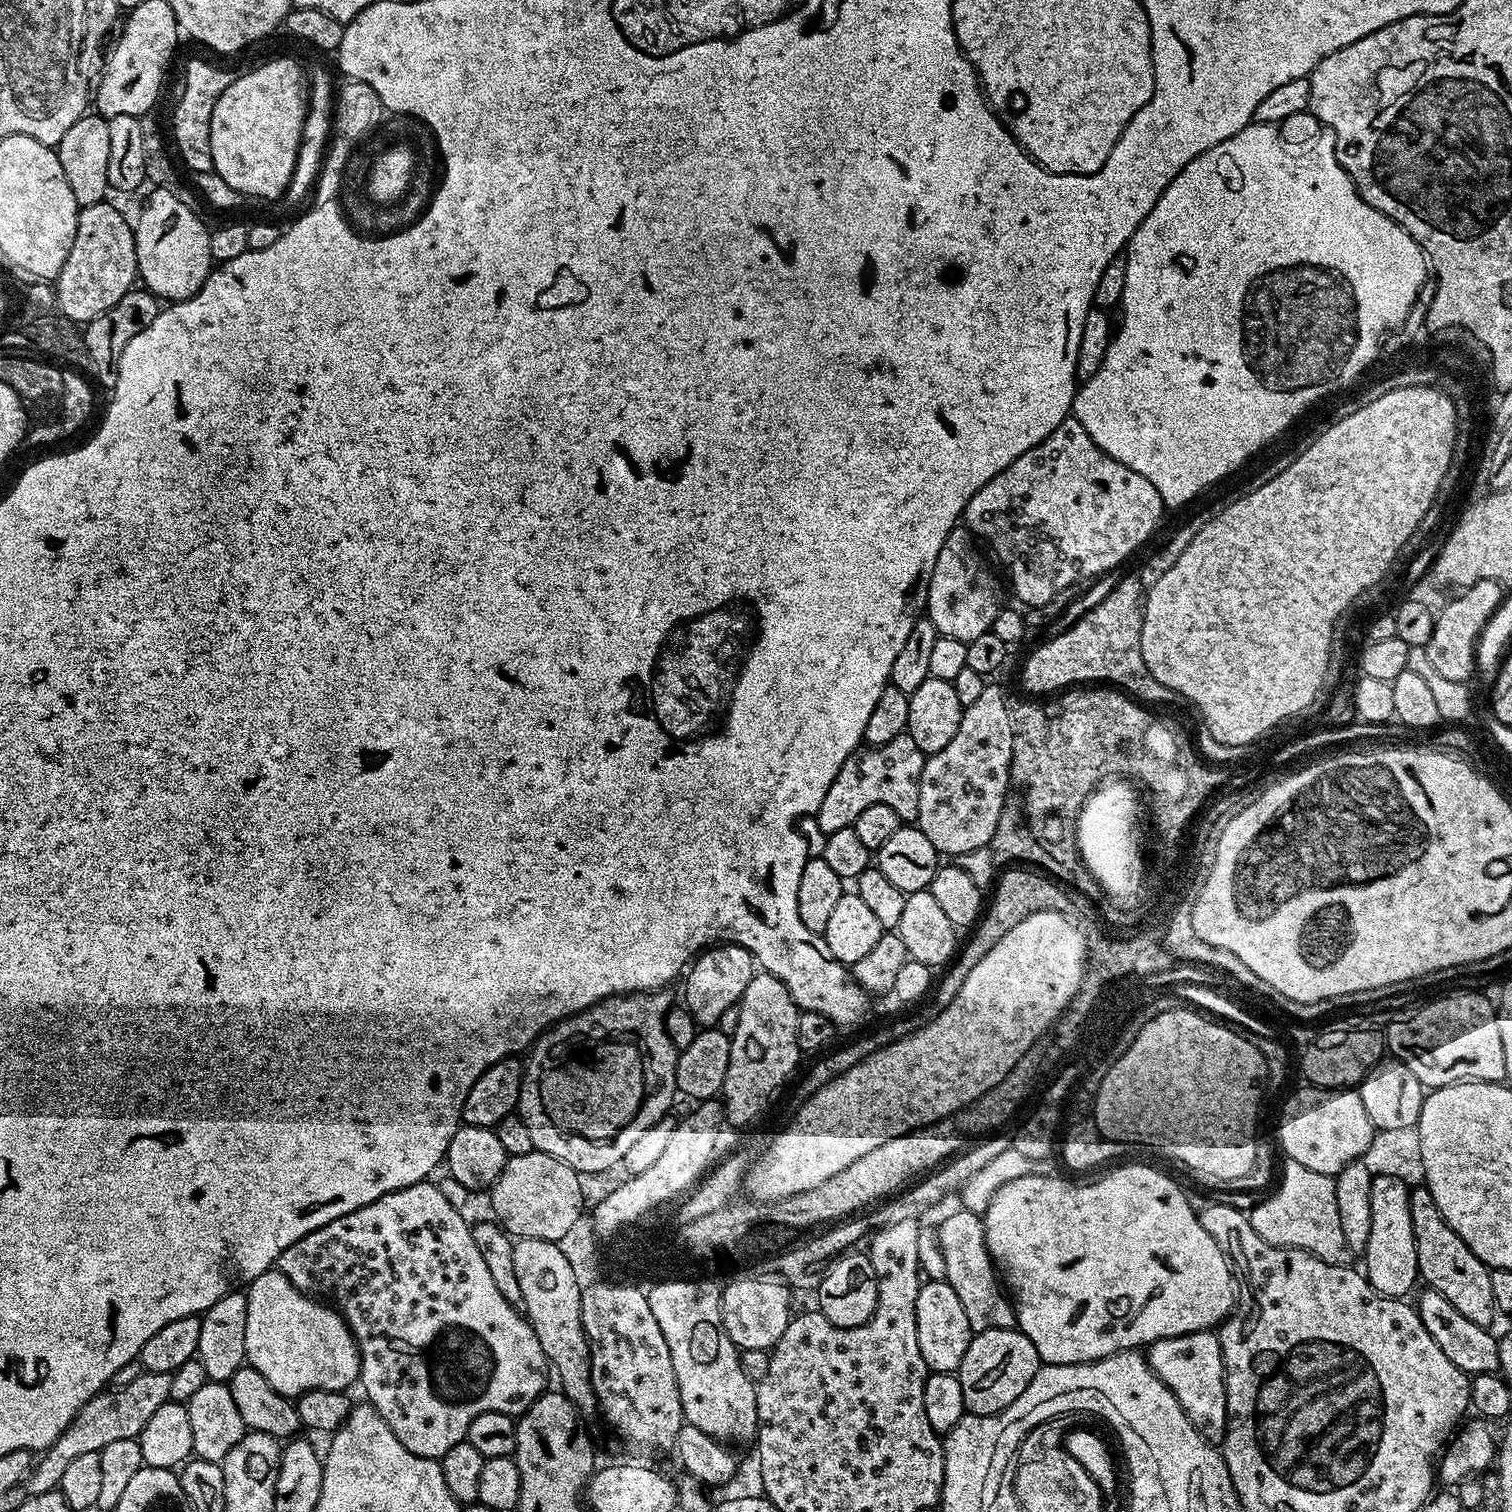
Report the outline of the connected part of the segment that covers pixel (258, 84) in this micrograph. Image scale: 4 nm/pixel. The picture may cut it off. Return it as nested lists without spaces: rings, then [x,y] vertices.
[[[268,60],[245,76],[237,75],[218,106],[210,122],[210,150],[214,171],[241,197],[257,196],[260,200],[280,200],[295,173],[306,111],[306,72],[292,60]]]

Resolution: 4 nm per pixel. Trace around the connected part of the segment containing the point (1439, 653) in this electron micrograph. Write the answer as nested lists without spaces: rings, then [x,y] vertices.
[[[1483,580],[1467,585],[1461,596],[1456,596],[1444,609],[1436,612],[1434,634],[1430,634],[1427,651],[1429,662],[1443,678],[1467,685],[1472,671],[1478,668],[1476,660],[1477,640],[1490,618],[1505,600],[1505,589],[1498,582]]]

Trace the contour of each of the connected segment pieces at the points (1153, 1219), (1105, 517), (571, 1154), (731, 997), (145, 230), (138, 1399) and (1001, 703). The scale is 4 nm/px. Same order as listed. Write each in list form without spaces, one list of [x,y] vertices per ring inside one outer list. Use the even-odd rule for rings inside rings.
[[[1121,1163],[1108,1170],[1113,1172],[1105,1171],[1105,1176],[1093,1184],[1075,1184],[1072,1180],[1063,1180],[1060,1174],[1014,1178],[1012,1182],[1006,1182],[1006,1186],[996,1191],[990,1206],[982,1213],[986,1246],[1010,1293],[1016,1310],[1016,1328],[1024,1332],[1030,1342],[1034,1342],[1034,1350],[1038,1350],[1044,1364],[1089,1364],[1113,1356],[1115,1352],[1139,1349],[1162,1338],[1212,1330],[1223,1324],[1226,1314],[1236,1307],[1238,1289],[1229,1262],[1222,1254],[1218,1242],[1214,1242],[1214,1238],[1206,1234],[1198,1213],[1186,1202],[1184,1188],[1176,1185],[1166,1173],[1159,1172],[1148,1164],[1128,1163]]]
[[[1065,418],[1058,426],[1058,430],[1054,430],[1054,434],[1050,434],[1042,442],[1038,442],[1038,446],[1026,450],[1026,454],[1022,454],[1022,458],[1018,458],[1013,464],[1006,466],[1006,470],[999,472],[994,479],[986,482],[986,486],[982,486],[976,491],[974,498],[970,498],[970,502],[964,507],[962,524],[977,541],[985,540],[992,547],[993,554],[1000,559],[1001,566],[1008,571],[1012,592],[1021,600],[1019,603],[1033,608],[1053,603],[1057,599],[1055,596],[1059,592],[1066,591],[1075,580],[1084,580],[1087,576],[1100,576],[1103,572],[1118,567],[1131,552],[1138,551],[1155,534],[1156,527],[1159,526],[1160,519],[1164,515],[1166,515],[1164,500],[1158,494],[1158,490],[1154,490],[1154,486],[1146,478],[1142,478],[1142,474],[1138,474],[1134,470],[1130,470],[1130,466],[1122,466],[1122,462],[1110,458],[1110,454],[1106,454],[1097,446],[1094,438],[1090,438],[1090,434],[1086,434],[1082,422],[1078,422],[1074,418]]]
[[[664,990],[634,992],[623,998],[613,998],[607,1003],[596,1004],[591,1008],[590,1014],[577,1019],[575,1027],[571,1029],[574,1034],[590,1034],[588,1042],[598,1042],[600,1036],[607,1037],[609,1034],[616,1038],[634,1038],[641,1053],[646,1054],[646,1095],[643,1105],[635,1115],[635,1121],[625,1131],[619,1133],[618,1138],[610,1144],[578,1140],[578,1130],[572,1130],[570,1138],[561,1137],[538,1107],[539,1101],[534,1092],[534,1074],[523,1076],[526,1090],[520,1090],[518,1115],[526,1122],[526,1130],[530,1130],[530,1138],[535,1151],[545,1152],[566,1162],[575,1172],[604,1174],[604,1156],[616,1156],[623,1161],[626,1150],[630,1150],[630,1145],[642,1135],[642,1130],[650,1130],[650,1126],[654,1126],[659,1120],[663,1120],[669,1115],[668,1107],[672,1104],[672,1096],[677,1095],[676,1057],[678,1052],[673,1047],[667,1030],[664,1028],[664,1017],[674,1004],[666,993],[667,991]]]
[[[720,942],[701,951],[687,969],[684,980],[683,1007],[687,1008],[695,1023],[700,1026],[716,1026],[728,1011],[740,1003],[746,986],[750,986],[758,965],[752,959],[752,953],[740,944]]]
[[[153,187],[149,200],[145,202],[140,217],[134,220],[136,233],[136,271],[143,287],[153,296],[164,302],[189,300],[200,293],[201,288],[214,270],[214,261],[210,254],[210,228],[200,221],[200,216],[184,200],[179,200],[172,190]]]
[[[141,1371],[140,1376],[134,1378],[134,1382],[130,1382],[125,1388],[112,1386],[90,1398],[90,1402],[86,1402],[82,1410],[78,1410],[71,1426],[49,1448],[44,1449],[26,1481],[27,1491],[37,1496],[59,1489],[62,1474],[66,1466],[74,1462],[74,1458],[80,1457],[81,1454],[100,1453],[103,1448],[110,1446],[110,1442],[118,1442],[122,1438],[137,1439],[146,1422],[150,1422],[152,1415],[157,1412],[158,1406],[169,1403],[171,1381],[170,1372]]]
[[[985,683],[982,695],[964,709],[958,722],[958,734],[950,738],[943,750],[924,761],[915,823],[922,834],[934,842],[937,852],[957,858],[968,851],[991,845],[994,826],[998,826],[1002,806],[1010,796],[1013,746],[1009,697],[1004,697],[998,685]]]

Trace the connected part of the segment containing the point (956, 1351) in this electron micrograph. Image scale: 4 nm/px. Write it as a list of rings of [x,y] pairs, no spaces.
[[[928,1280],[921,1283],[918,1290],[916,1321],[918,1350],[922,1350],[922,1358],[928,1369],[932,1372],[955,1373],[962,1358],[966,1358],[966,1350],[974,1333],[970,1321],[966,1319],[966,1310],[962,1310],[962,1302],[958,1302],[958,1294],[954,1294],[947,1280]]]

